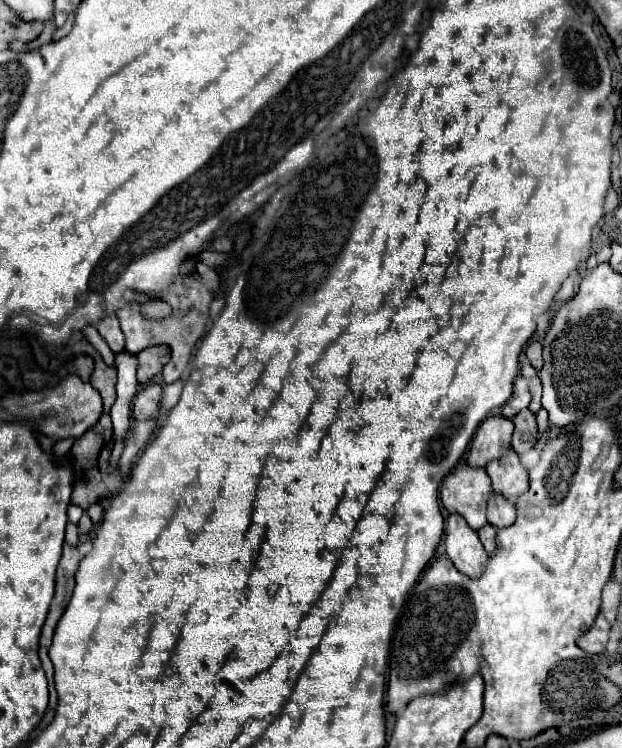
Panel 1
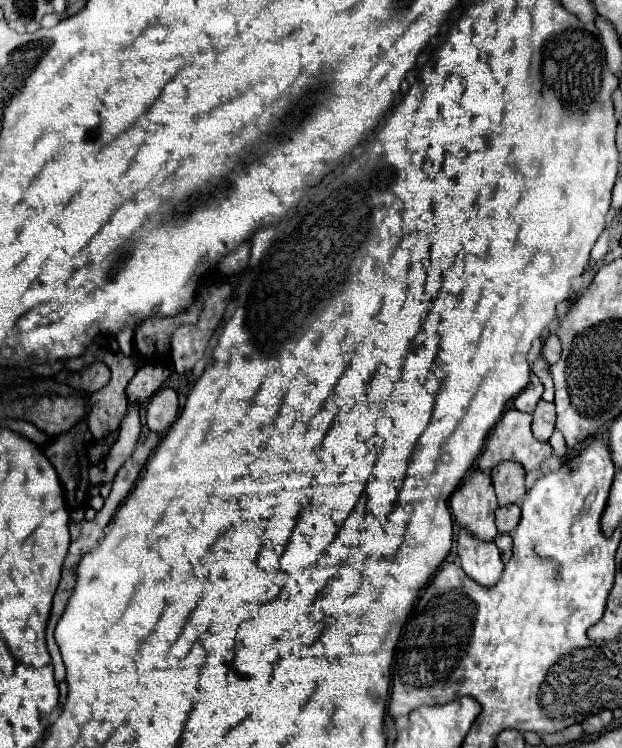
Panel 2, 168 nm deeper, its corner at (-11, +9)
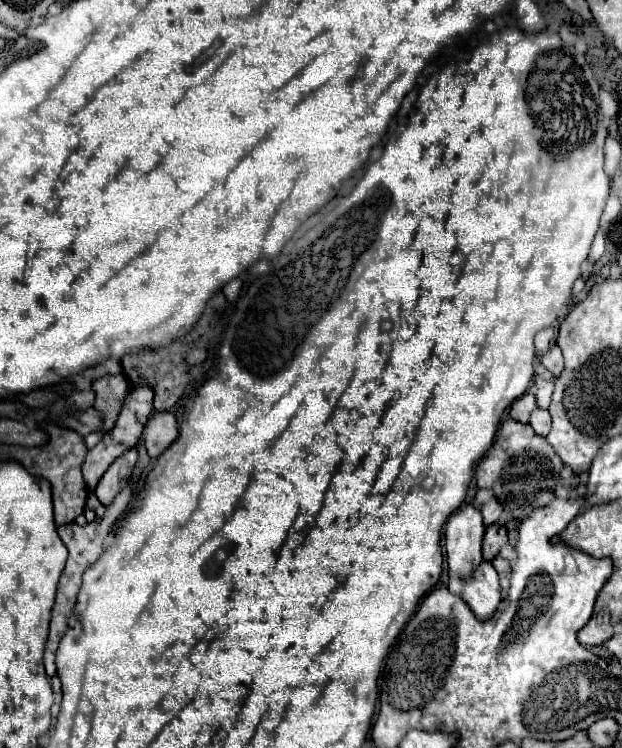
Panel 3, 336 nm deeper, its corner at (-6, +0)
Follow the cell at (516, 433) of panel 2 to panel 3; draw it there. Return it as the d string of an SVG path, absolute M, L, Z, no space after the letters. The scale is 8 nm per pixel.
M507 418L497 432L495 444L477 464L475 480L479 488L493 490L503 508L509 510L513 520L519 522L527 518L533 510L551 504L551 500L555 498L555 482L561 468L563 462L547 442L547 438L535 434L531 426Z

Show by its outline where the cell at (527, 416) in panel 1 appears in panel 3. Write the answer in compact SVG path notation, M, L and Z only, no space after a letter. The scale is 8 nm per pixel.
M535 408L531 414L531 428L539 434L539 436L547 436L551 430L551 414L549 410L541 410Z

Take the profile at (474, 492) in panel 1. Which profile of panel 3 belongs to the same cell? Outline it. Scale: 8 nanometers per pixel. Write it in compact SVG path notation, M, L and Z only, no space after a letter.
M463 504L457 512L451 514L445 526L445 556L449 576L459 576L465 580L475 572L475 568L483 562L483 534L483 518L475 506Z

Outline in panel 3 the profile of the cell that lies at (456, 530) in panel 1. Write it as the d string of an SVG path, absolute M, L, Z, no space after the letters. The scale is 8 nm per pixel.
M481 562L479 570L475 570L475 576L463 582L461 598L479 620L489 620L495 614L501 602L501 590L499 576L495 574L491 562Z

